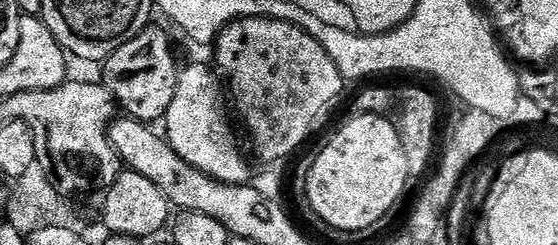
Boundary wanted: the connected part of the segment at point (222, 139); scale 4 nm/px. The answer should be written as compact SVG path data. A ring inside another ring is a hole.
M204 64L180 68L178 86L174 90L174 102L170 102L170 110L166 117L166 139L168 145L183 160L190 162L190 166L202 170L202 174L218 182L247 184L254 172L253 169L248 169L248 160L236 141L236 132L232 129L231 122L228 121L229 105L226 103L226 92L222 87L221 77L209 68Z

